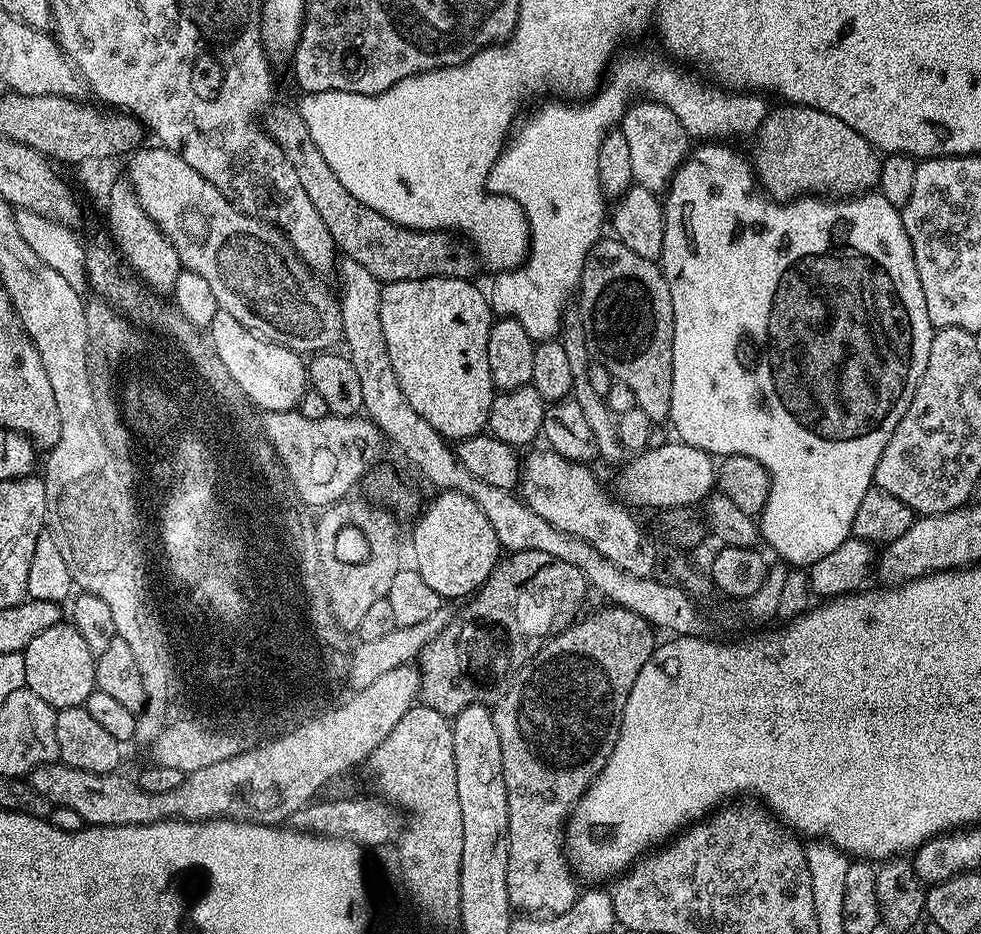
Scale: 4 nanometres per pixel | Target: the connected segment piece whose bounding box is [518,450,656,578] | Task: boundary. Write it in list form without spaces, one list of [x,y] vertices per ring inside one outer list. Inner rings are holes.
[[[551,450],[543,451],[523,457],[518,495],[524,504],[530,506],[534,514],[546,518],[550,526],[592,544],[594,550],[614,562],[614,566],[635,576],[651,577],[656,568],[656,548],[640,529],[639,522],[628,513],[631,511],[623,503],[608,497],[607,490],[600,485],[588,464],[567,460]]]

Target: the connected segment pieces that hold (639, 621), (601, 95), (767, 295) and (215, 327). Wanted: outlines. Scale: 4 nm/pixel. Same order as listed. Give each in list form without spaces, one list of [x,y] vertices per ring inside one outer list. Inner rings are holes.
[[[604,606],[601,612],[596,612],[593,616],[577,619],[571,628],[566,628],[558,635],[552,637],[547,644],[541,646],[534,654],[534,658],[525,668],[517,672],[512,684],[506,690],[506,694],[494,706],[492,721],[494,726],[498,726],[498,742],[502,742],[502,774],[506,778],[506,806],[508,807],[508,861],[506,862],[506,886],[508,887],[508,897],[513,909],[524,914],[566,914],[570,906],[574,906],[578,895],[577,877],[574,869],[566,855],[566,825],[568,818],[576,808],[576,803],[583,796],[594,778],[606,766],[614,746],[618,742],[618,734],[622,726],[622,710],[626,710],[626,698],[630,698],[630,690],[634,686],[634,678],[646,666],[653,652],[658,647],[657,633],[652,625],[646,622],[638,614],[619,606]]]
[[[609,75],[607,79],[601,83],[598,91],[587,97],[583,102],[556,102],[560,104],[542,105],[524,125],[521,123],[519,127],[515,129],[510,143],[505,147],[504,151],[501,152],[500,159],[494,162],[494,166],[488,172],[488,178],[486,181],[487,191],[492,194],[495,194],[495,192],[501,192],[506,199],[516,200],[517,206],[524,208],[524,216],[528,219],[528,228],[532,231],[532,253],[530,251],[527,253],[526,259],[521,267],[514,268],[510,272],[501,272],[495,277],[497,280],[492,284],[490,303],[492,305],[493,313],[495,313],[497,317],[503,318],[506,316],[512,316],[518,322],[522,322],[526,334],[530,334],[530,338],[534,342],[551,340],[557,335],[557,333],[559,333],[564,323],[565,311],[569,307],[568,299],[570,299],[571,296],[573,299],[574,293],[579,289],[580,275],[584,269],[586,258],[590,254],[592,247],[596,245],[596,241],[601,239],[602,232],[600,232],[600,227],[602,227],[603,224],[605,227],[606,224],[606,198],[598,186],[598,146],[602,146],[602,138],[604,135],[613,131],[613,129],[623,121],[624,112],[628,108],[628,106],[622,106],[622,104],[620,104],[622,94],[620,94],[612,84],[614,84],[614,78]]]
[[[704,142],[691,149],[690,155],[680,163],[672,183],[666,189],[663,197],[664,205],[664,233],[662,234],[662,254],[658,261],[664,269],[664,277],[670,286],[670,298],[674,302],[674,346],[672,347],[672,397],[670,398],[670,424],[676,427],[676,432],[683,443],[690,446],[698,446],[702,450],[713,454],[727,454],[729,456],[749,456],[768,471],[768,477],[772,485],[766,506],[761,510],[758,523],[763,543],[769,544],[777,552],[779,559],[789,566],[804,564],[810,566],[818,562],[818,558],[826,558],[833,550],[838,550],[842,542],[846,542],[852,536],[854,526],[854,514],[858,514],[858,505],[862,498],[866,498],[869,488],[874,484],[874,470],[878,466],[878,458],[882,458],[882,450],[890,442],[890,434],[894,434],[894,426],[902,422],[902,414],[906,414],[906,406],[910,406],[910,398],[914,398],[914,390],[922,378],[922,370],[926,370],[926,358],[930,358],[930,342],[932,341],[933,326],[930,322],[930,314],[926,314],[926,298],[922,294],[922,282],[918,278],[918,266],[914,262],[914,250],[910,246],[910,238],[904,229],[904,223],[900,217],[901,209],[895,208],[879,191],[872,190],[867,194],[853,196],[851,198],[817,198],[809,194],[801,196],[795,202],[777,202],[767,192],[763,191],[756,178],[756,169],[749,157],[740,152],[735,152],[724,142]]]
[[[217,311],[210,329],[218,357],[222,358],[231,377],[242,388],[248,402],[261,413],[291,412],[299,409],[302,398],[310,391],[308,365],[299,352],[291,352],[281,344],[271,344],[260,336],[255,336],[242,322],[230,318],[230,314]]]

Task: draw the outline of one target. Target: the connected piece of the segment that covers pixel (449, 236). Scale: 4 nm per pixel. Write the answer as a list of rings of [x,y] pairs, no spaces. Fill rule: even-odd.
[[[279,102],[273,103],[262,113],[262,127],[270,139],[280,147],[282,154],[290,158],[290,166],[294,166],[295,172],[298,173],[300,185],[306,189],[314,210],[318,210],[322,222],[326,222],[326,230],[330,230],[330,238],[334,238],[337,249],[347,259],[366,266],[366,270],[370,270],[370,274],[374,274],[376,280],[384,284],[393,284],[407,280],[425,280],[435,276],[458,278],[459,280],[472,280],[475,277],[478,257],[471,243],[465,242],[459,235],[451,232],[419,232],[413,228],[390,222],[382,214],[378,214],[378,210],[370,210],[370,206],[358,202],[358,198],[354,198],[354,194],[350,194],[350,190],[346,190],[346,186],[338,182],[338,174],[330,170],[326,158],[322,158],[322,150],[318,150],[314,138],[310,138],[310,126],[306,126],[302,114],[295,107],[287,108]]]

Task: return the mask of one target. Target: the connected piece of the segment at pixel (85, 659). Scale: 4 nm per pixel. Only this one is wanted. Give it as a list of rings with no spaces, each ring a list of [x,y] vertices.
[[[61,622],[50,626],[50,630],[42,630],[42,634],[38,634],[30,646],[24,648],[22,655],[24,687],[38,694],[42,702],[54,709],[81,707],[86,698],[97,691],[96,657],[71,622]]]

